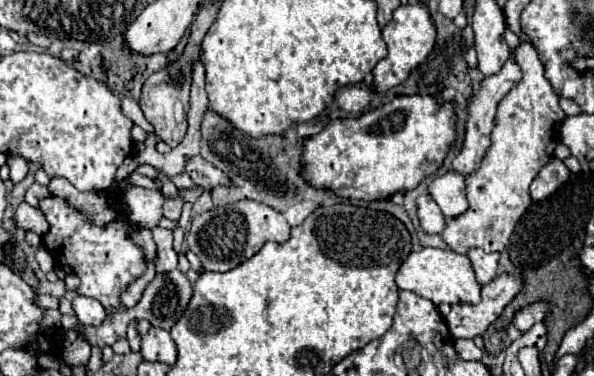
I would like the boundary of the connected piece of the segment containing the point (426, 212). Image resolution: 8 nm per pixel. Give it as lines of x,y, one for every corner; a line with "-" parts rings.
423,194
417,198
417,214
419,214
419,220
421,220
421,226
427,234
439,234
443,232
445,228
445,216
441,214
437,202
429,196
429,194

